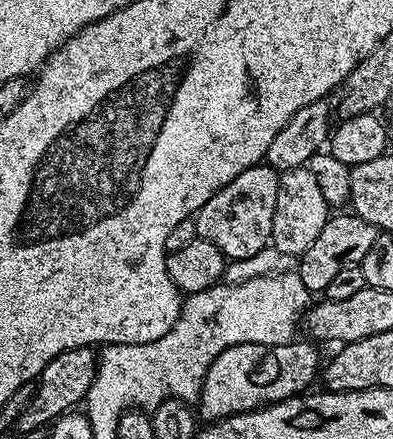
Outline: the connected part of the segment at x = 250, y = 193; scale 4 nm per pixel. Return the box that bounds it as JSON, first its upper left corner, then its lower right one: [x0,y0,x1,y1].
[194,165,280,260]

